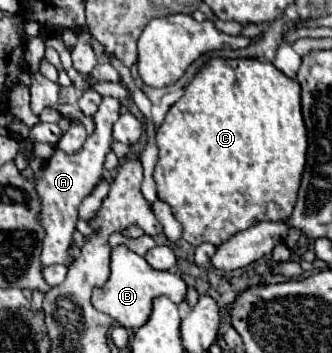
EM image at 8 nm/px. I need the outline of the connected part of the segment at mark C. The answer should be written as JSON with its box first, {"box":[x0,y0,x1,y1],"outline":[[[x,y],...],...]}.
{"box":[155,58,307,246],"outline":[[[209,58],[203,68],[193,76],[193,80],[185,86],[183,96],[169,108],[165,122],[157,128],[157,146],[159,146],[159,162],[155,166],[155,182],[157,182],[157,196],[159,200],[167,202],[175,214],[175,218],[183,224],[183,238],[199,246],[203,242],[211,242],[215,246],[227,242],[237,232],[243,232],[251,226],[255,226],[261,220],[285,220],[291,216],[297,190],[301,184],[301,174],[307,160],[307,132],[301,116],[301,88],[295,80],[287,78],[283,72],[279,72],[271,62],[261,62],[255,58]]]}

